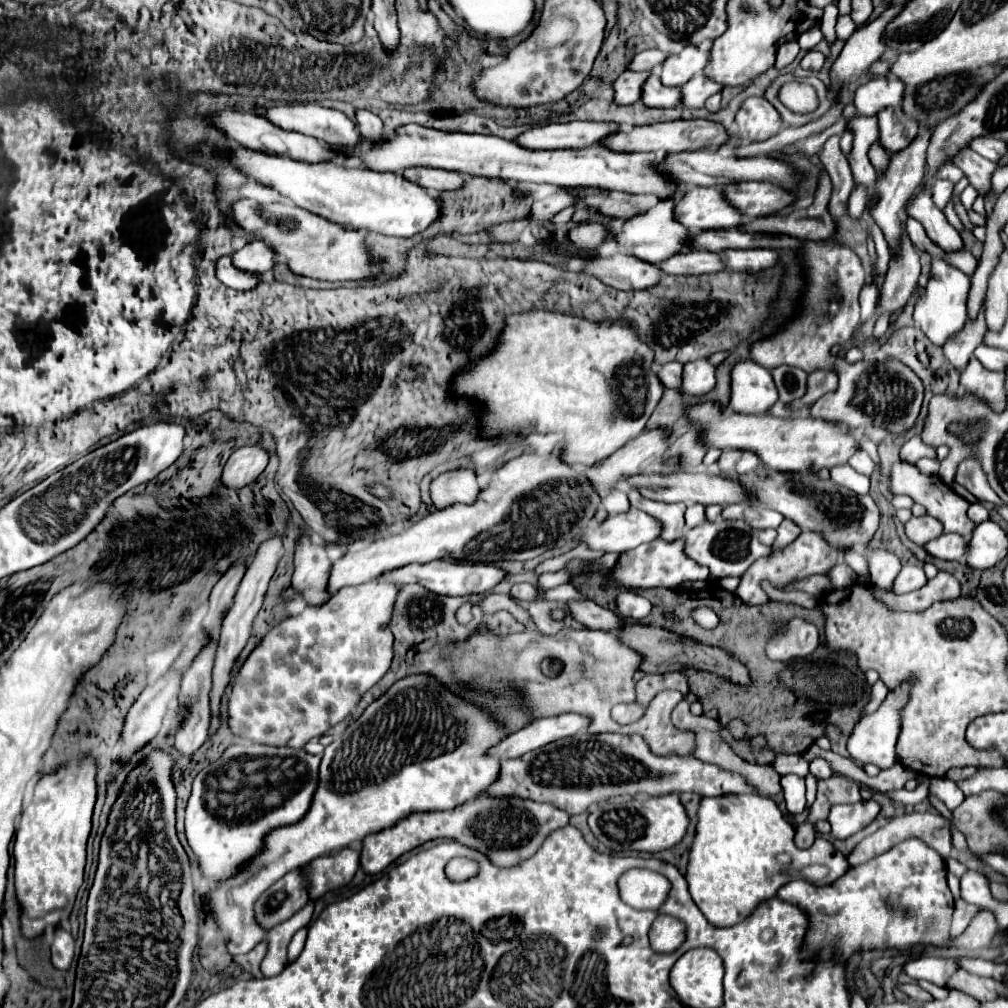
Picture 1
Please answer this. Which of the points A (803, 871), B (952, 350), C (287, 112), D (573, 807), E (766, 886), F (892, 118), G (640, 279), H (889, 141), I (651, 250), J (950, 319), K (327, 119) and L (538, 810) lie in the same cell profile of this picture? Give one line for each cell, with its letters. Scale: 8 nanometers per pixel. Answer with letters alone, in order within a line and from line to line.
A E
B
C K
D
F H
G
I
J
L

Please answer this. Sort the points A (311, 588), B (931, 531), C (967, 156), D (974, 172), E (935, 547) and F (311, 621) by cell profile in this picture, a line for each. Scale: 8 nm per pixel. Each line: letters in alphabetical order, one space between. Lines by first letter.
A
B
C D
E
F

